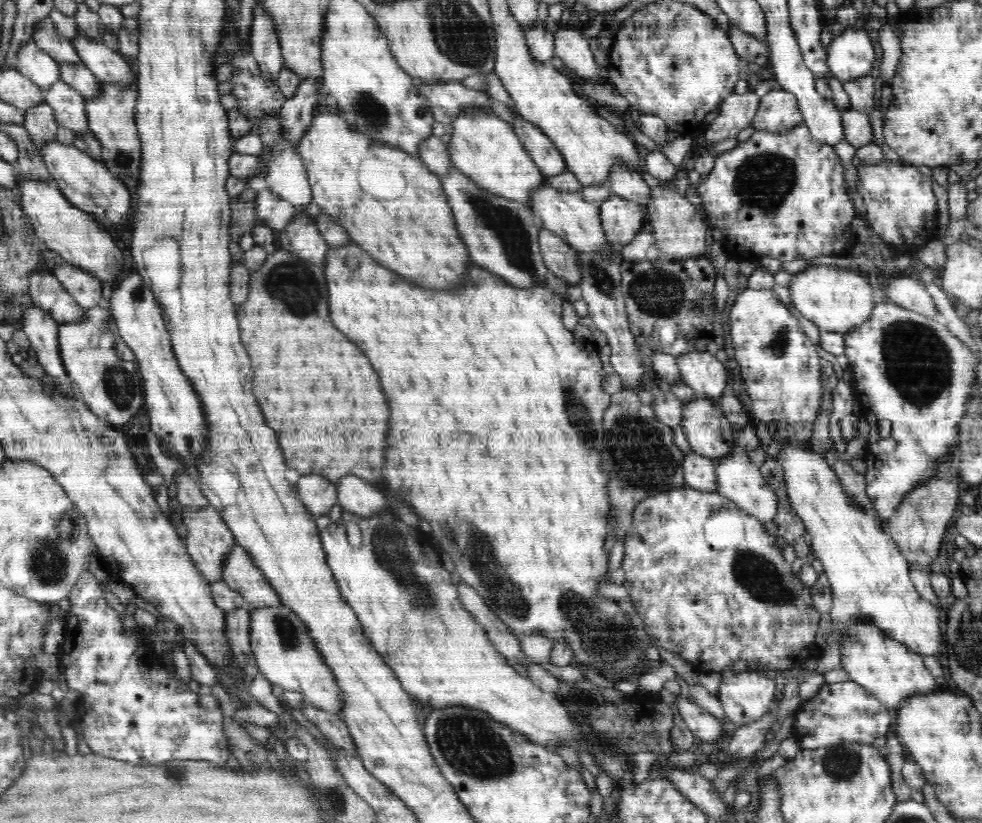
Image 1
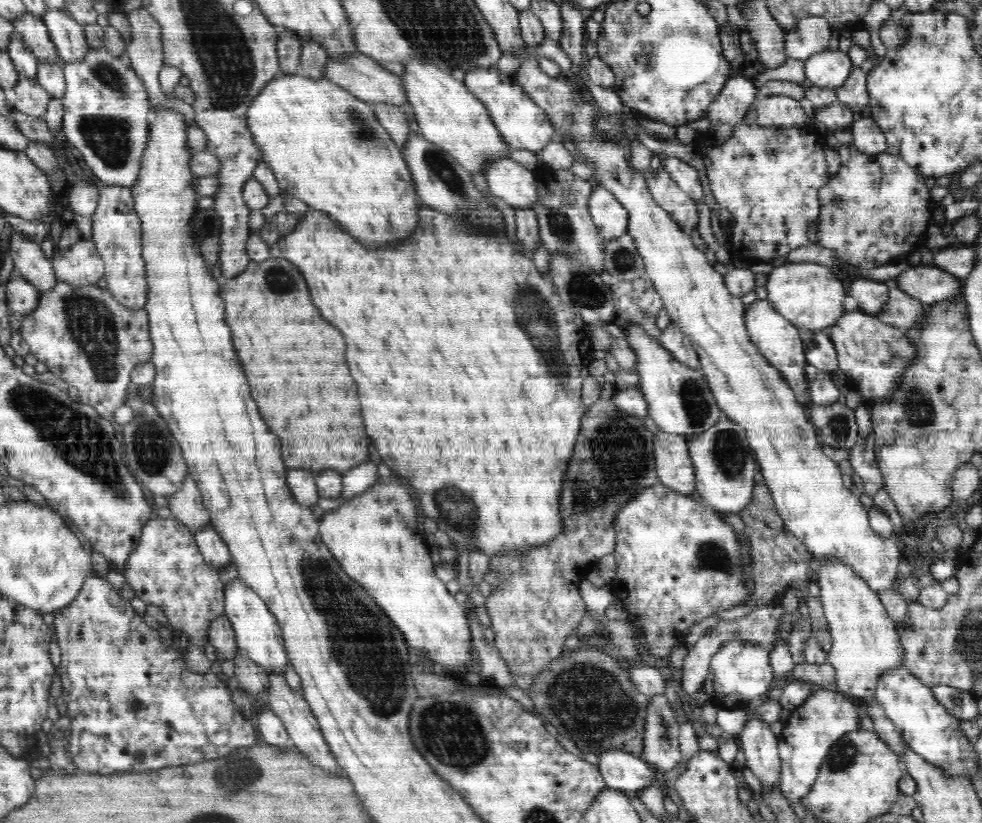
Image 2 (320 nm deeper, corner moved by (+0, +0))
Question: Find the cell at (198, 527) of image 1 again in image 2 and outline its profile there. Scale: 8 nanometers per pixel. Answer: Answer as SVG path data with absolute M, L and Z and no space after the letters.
M190 474L183 478L181 487L174 494L166 497L171 516L184 523L193 533L211 524L211 516L204 506L202 493Z

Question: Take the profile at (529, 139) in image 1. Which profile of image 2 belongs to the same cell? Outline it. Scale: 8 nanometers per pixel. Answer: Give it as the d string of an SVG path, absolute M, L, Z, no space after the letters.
M496 65L489 69L472 69L465 73L463 83L484 103L509 150L526 149L537 153L554 139L548 115L524 92L515 75L504 74Z

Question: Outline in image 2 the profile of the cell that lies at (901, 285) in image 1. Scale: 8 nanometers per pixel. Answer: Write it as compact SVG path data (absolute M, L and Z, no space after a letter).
M862 278L851 284L847 297L856 310L875 314L886 304L888 293L884 282Z

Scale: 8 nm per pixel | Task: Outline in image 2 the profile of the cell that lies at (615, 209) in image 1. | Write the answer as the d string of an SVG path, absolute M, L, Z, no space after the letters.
M598 184L588 198L588 209L599 235L605 241L628 232L628 211L616 201L616 197Z

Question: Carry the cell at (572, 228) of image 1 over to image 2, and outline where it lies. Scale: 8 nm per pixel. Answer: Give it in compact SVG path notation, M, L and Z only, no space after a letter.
M512 157L491 160L483 175L492 195L516 210L532 210L532 206L538 204L541 185L534 178L534 172L516 163Z

